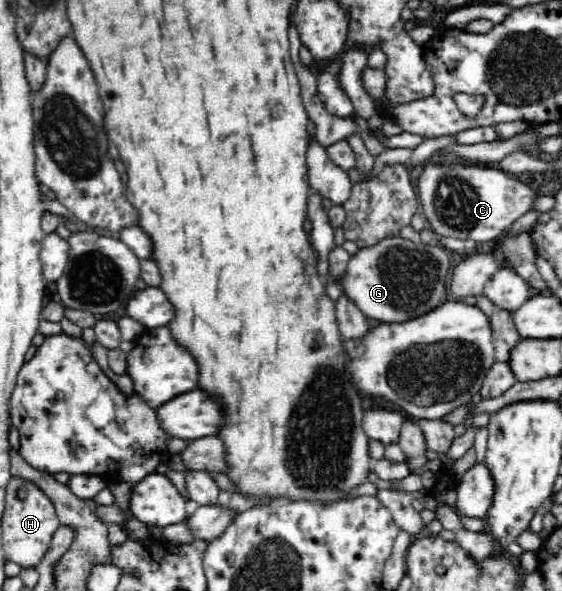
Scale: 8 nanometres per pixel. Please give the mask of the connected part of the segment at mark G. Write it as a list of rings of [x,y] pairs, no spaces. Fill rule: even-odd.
[[[389,238],[350,256],[341,278],[342,292],[374,323],[411,321],[441,304],[447,290],[449,268],[451,258],[443,246]]]

